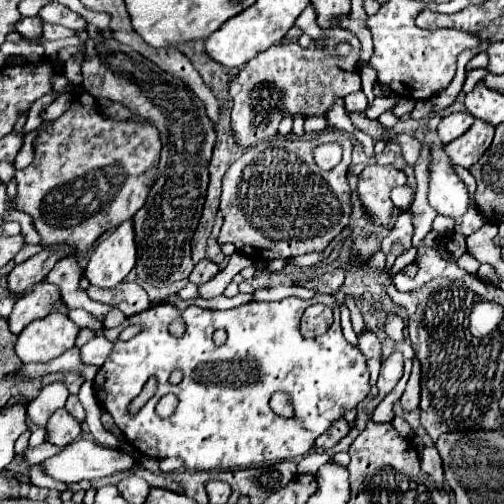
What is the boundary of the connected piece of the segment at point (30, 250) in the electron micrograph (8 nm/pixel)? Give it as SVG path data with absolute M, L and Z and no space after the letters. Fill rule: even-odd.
M26 244L14 257L14 263L20 264L27 260L28 258L34 256L35 254L39 253L43 249L43 246L40 244L37 245L29 245Z

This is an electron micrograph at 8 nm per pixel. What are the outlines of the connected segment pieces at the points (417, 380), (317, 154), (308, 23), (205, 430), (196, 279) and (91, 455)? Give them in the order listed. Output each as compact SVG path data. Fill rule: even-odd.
M414 358L414 368L408 380L408 386L400 398L400 404L404 410L418 410L421 396L421 365L416 358Z
M338 142L320 144L320 146L314 150L314 160L316 160L316 162L322 162L324 166L328 166L328 168L324 168L324 170L334 168L334 166L340 162L340 158L342 158L342 148L340 148Z
M308 6L308 8L298 16L296 26L298 26L304 34L308 34L308 36L312 36L312 38L320 38L320 34L322 34L322 30L320 30L318 24L316 24L316 14L314 14L314 8L312 8L312 6Z
M318 294L312 300L300 300L296 296L288 296L278 302L248 302L230 310L202 310L198 306L188 306L186 310L178 310L172 304L156 304L140 314L126 318L118 328L104 330L106 338L114 342L114 350L110 358L104 362L94 380L94 390L98 400L110 410L116 426L126 434L128 442L136 446L142 454L152 458L182 458L190 472L198 470L234 470L234 468L250 468L250 464L264 464L276 460L288 460L296 456L304 456L318 436L322 436L346 410L362 404L370 394L370 370L366 364L366 356L358 346L352 346L340 328L340 310L334 296ZM314 302L322 302L334 310L334 324L320 338L302 338L298 326L304 314L304 308ZM182 318L186 324L186 332L182 338L170 334L170 324ZM140 324L142 330L130 340L122 342L118 336L124 328ZM216 330L226 330L228 338L222 346L216 346L212 336ZM174 370L182 370L184 378L180 384L170 384L170 374ZM154 374L158 378L158 392L150 398L138 414L130 414L130 402L140 394L146 380ZM274 392L288 392L290 404L294 406L296 418L282 418L272 412L270 398ZM164 394L178 396L178 408L170 418L160 418L154 410L156 402Z
M204 258L204 260L200 260L200 262L194 266L194 270L192 270L192 274L188 276L188 280L194 282L194 284L204 284L204 282L212 280L218 272L220 272L218 264L214 264L214 262L210 262L210 260Z
M76 440L68 444L60 454L44 460L44 470L50 474L54 480L74 484L80 480L92 480L92 478L102 478L102 476L112 476L118 472L130 472L138 462L132 460L124 450L120 448L104 448L100 444L92 444L90 440Z

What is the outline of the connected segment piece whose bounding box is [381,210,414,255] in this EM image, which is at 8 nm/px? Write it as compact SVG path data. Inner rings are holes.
M409 210L398 216L393 230L391 230L389 235L382 240L381 250L385 255L389 253L394 243L402 244L405 251L412 247L414 227L411 221L412 215Z

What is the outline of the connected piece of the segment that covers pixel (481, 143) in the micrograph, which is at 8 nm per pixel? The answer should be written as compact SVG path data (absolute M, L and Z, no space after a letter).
M476 120L474 126L470 126L466 134L462 134L462 138L456 138L454 142L446 144L444 150L452 164L470 168L486 152L492 138L494 138L494 126L486 120Z

